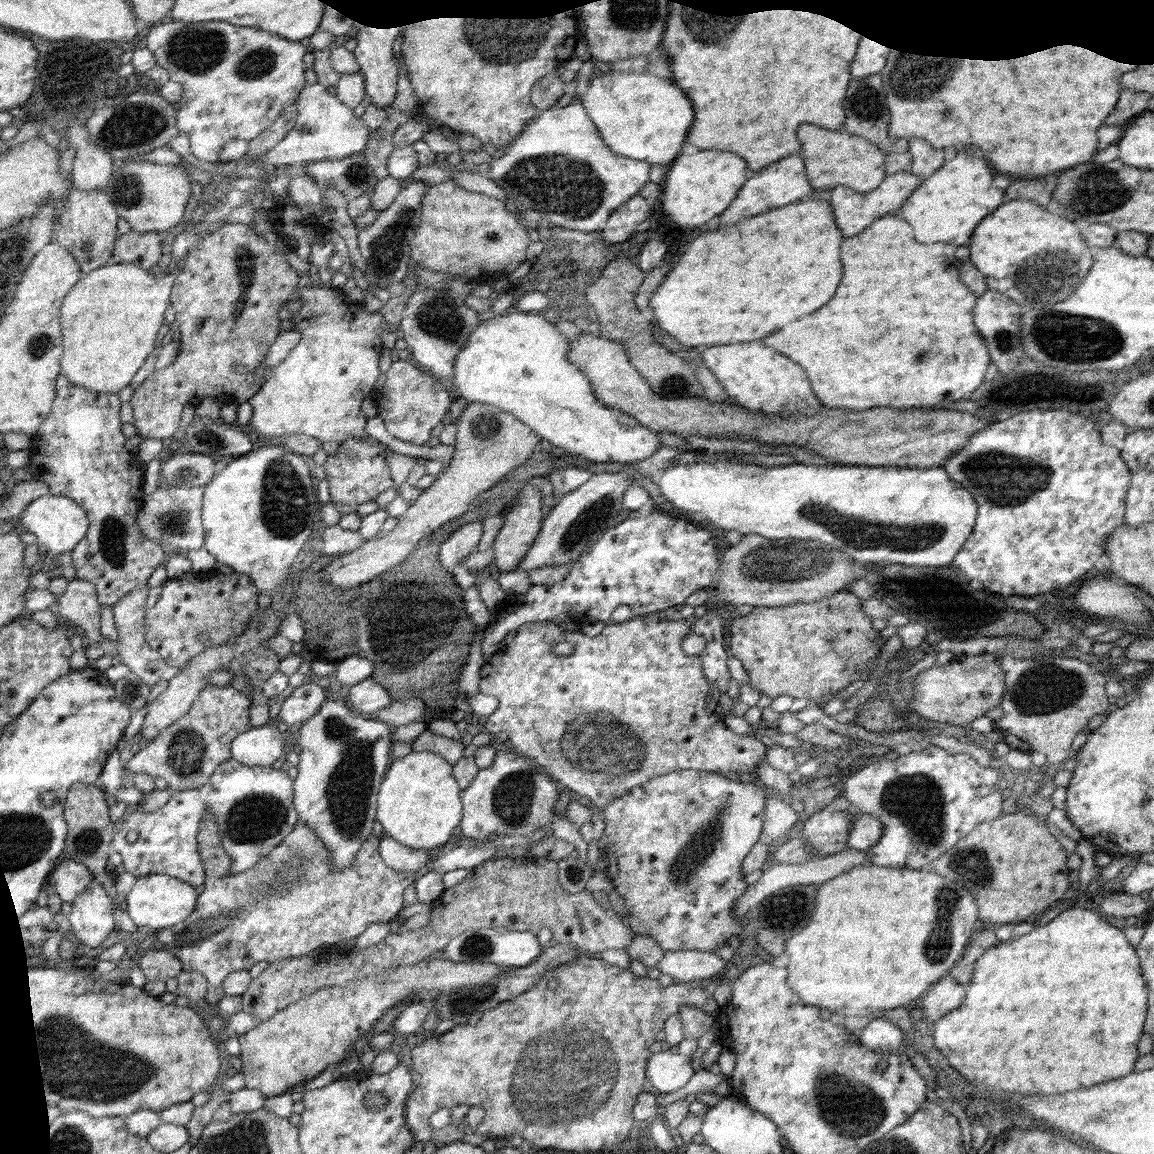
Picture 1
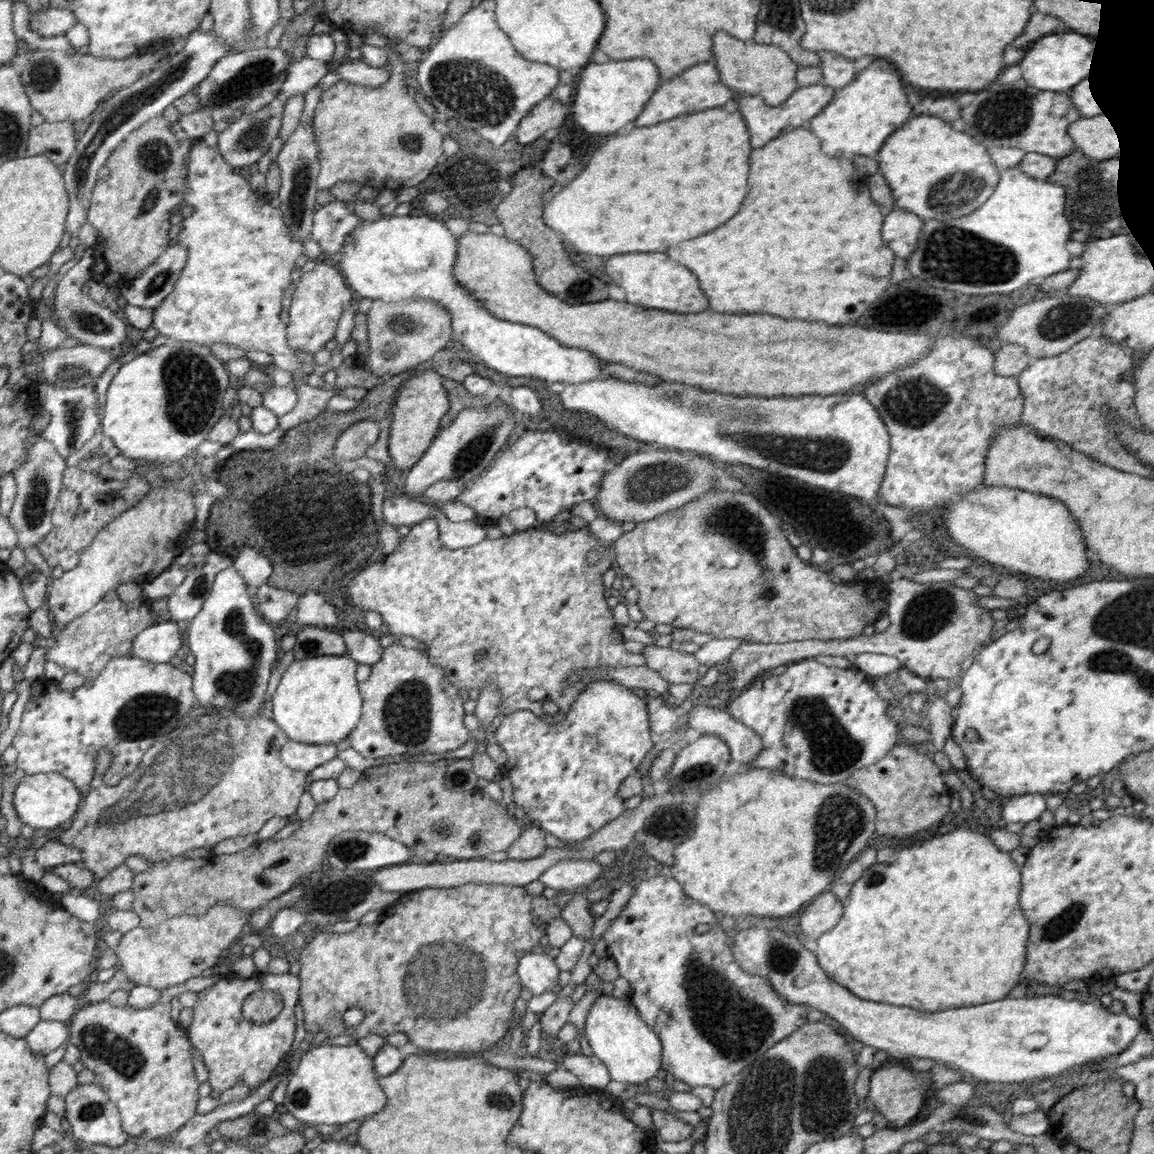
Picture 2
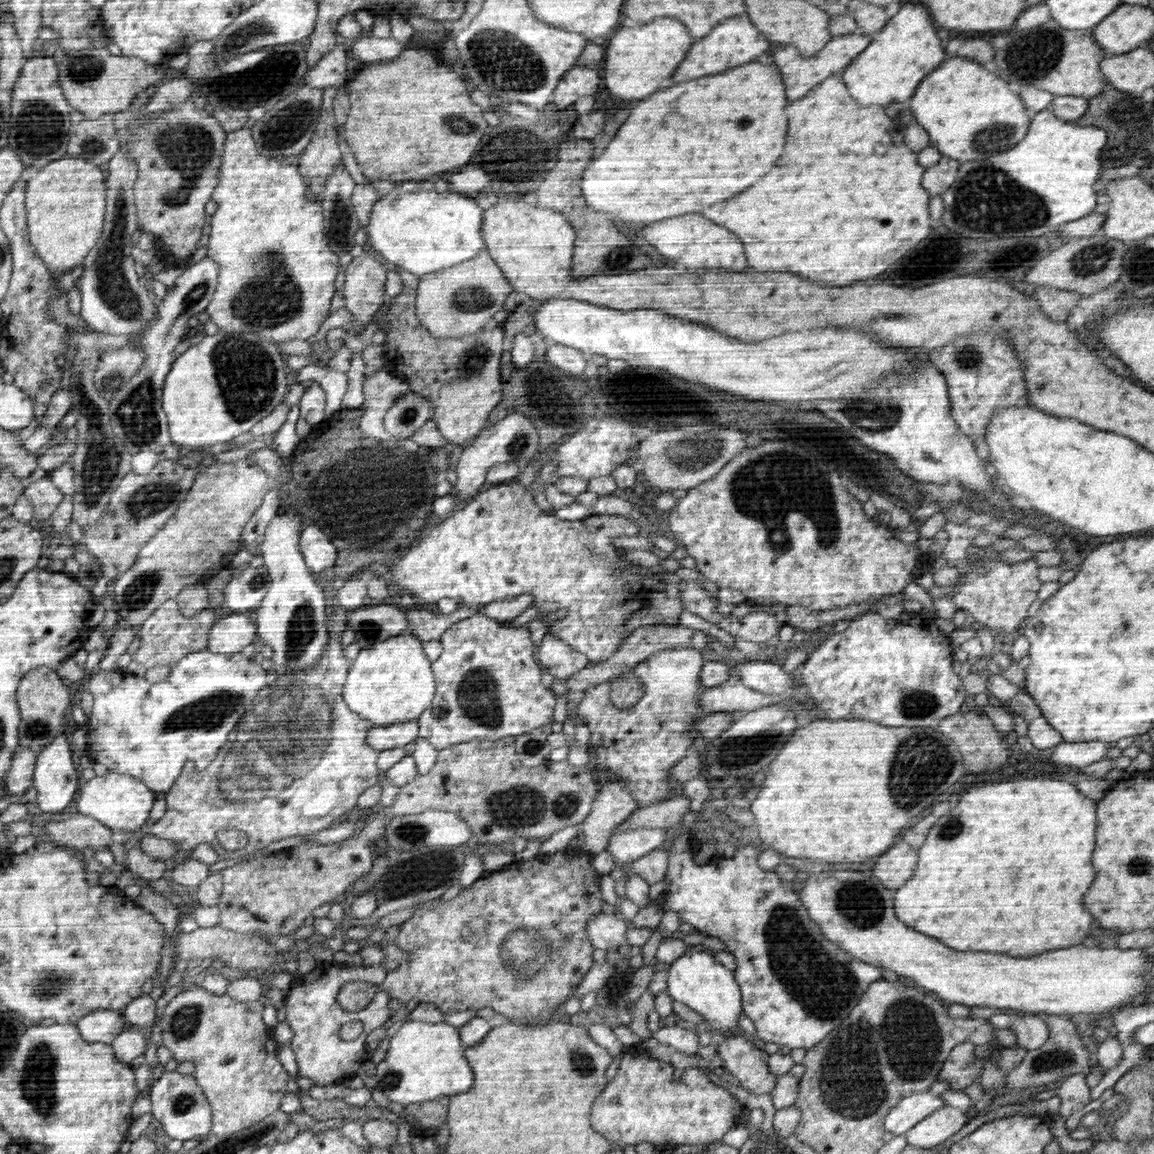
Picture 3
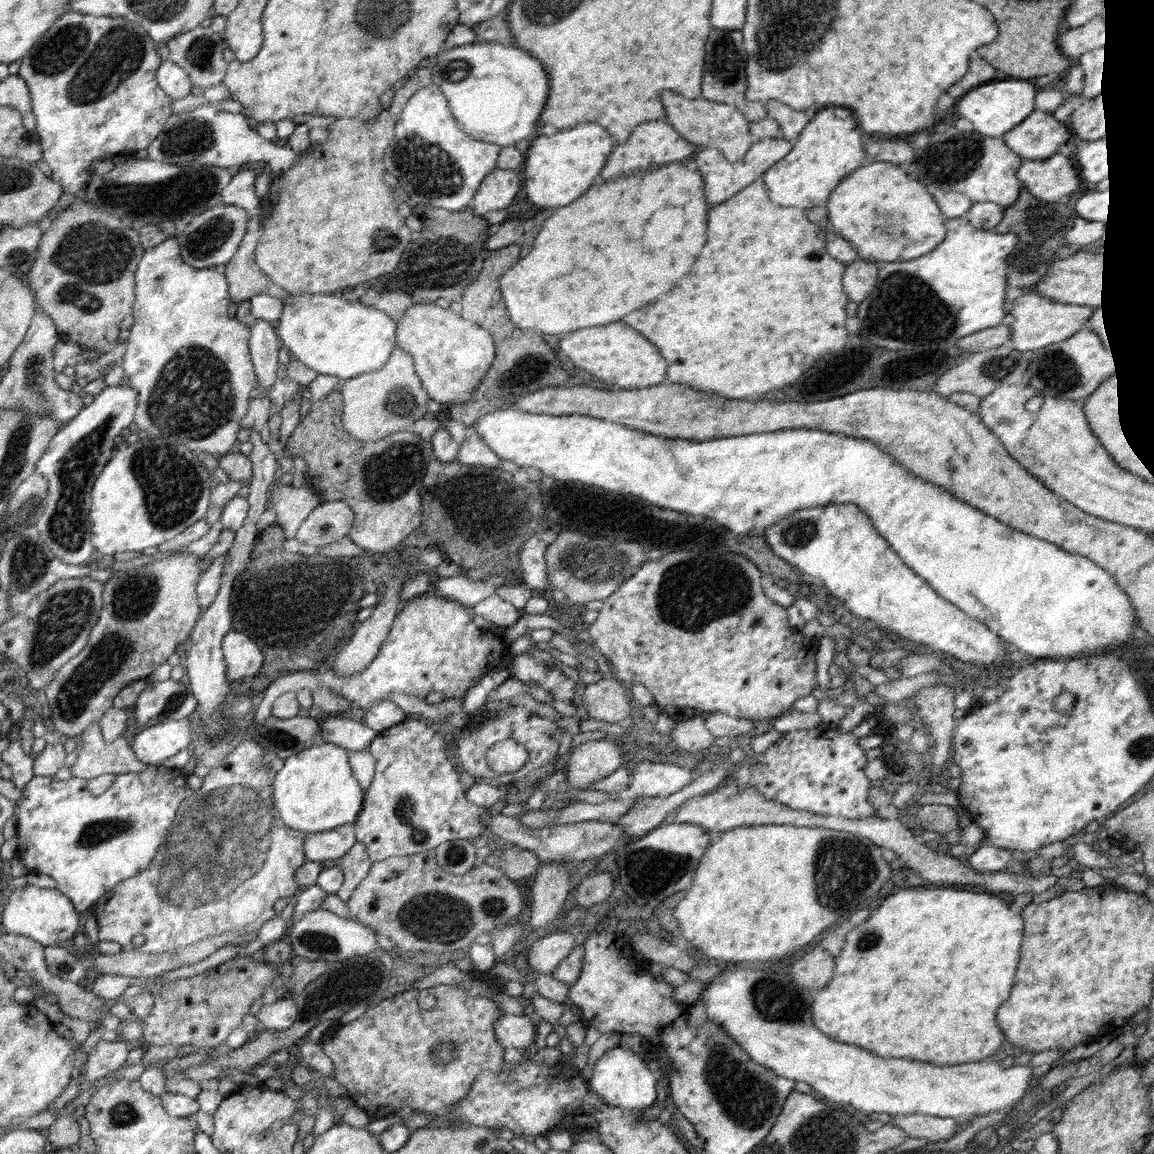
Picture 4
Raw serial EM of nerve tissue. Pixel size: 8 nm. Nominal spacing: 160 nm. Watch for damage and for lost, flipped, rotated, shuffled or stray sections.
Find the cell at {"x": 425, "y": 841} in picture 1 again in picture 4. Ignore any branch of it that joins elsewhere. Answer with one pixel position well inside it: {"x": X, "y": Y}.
{"x": 317, "y": 791}

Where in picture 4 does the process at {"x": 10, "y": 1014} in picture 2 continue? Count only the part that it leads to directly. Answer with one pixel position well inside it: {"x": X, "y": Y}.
{"x": 27, "y": 1147}

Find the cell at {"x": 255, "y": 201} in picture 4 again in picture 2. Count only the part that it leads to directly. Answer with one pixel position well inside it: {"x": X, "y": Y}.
{"x": 304, "y": 75}

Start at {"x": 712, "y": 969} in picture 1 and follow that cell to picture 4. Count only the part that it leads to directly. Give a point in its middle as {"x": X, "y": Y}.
{"x": 545, "y": 955}

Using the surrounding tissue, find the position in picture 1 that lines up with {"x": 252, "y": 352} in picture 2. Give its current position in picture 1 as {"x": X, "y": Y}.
{"x": 346, "y": 452}

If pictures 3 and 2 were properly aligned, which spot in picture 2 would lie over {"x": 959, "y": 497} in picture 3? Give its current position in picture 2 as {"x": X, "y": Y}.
{"x": 897, "y": 548}

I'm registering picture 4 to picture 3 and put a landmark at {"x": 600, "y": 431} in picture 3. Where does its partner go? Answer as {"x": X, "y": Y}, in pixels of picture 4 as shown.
{"x": 525, "y": 542}

